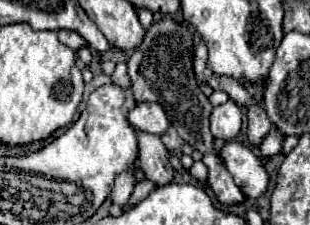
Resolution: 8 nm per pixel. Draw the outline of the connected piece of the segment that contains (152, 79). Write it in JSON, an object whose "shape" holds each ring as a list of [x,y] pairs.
{"shape":[[[163,17],[161,21],[155,21],[147,33],[143,45],[131,53],[127,67],[131,77],[131,91],[137,103],[141,101],[155,101],[159,103],[165,113],[169,115],[171,125],[177,129],[181,139],[189,143],[193,149],[203,153],[203,163],[209,169],[209,187],[217,195],[221,205],[239,205],[245,197],[241,189],[233,183],[229,171],[225,169],[219,155],[213,151],[213,135],[209,131],[209,115],[211,115],[211,103],[207,97],[199,91],[199,85],[193,75],[191,67],[193,57],[193,37],[191,31],[179,23],[175,23],[171,17]]]}

